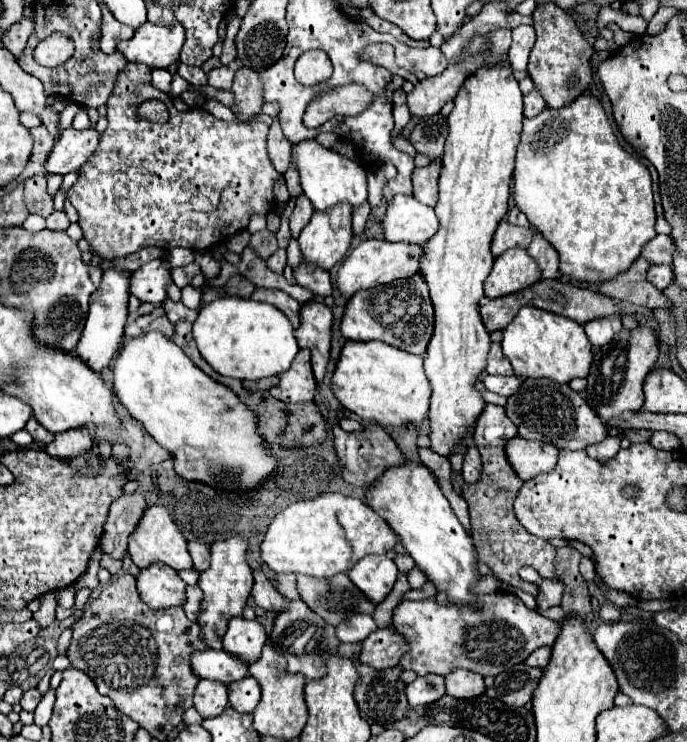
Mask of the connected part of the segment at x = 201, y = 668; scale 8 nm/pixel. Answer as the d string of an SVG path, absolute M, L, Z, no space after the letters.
M201 650L193 652L191 656L191 668L195 676L201 676L203 680L215 680L223 684L231 684L235 680L241 680L247 676L247 664L237 660L235 656L227 654L225 650Z

